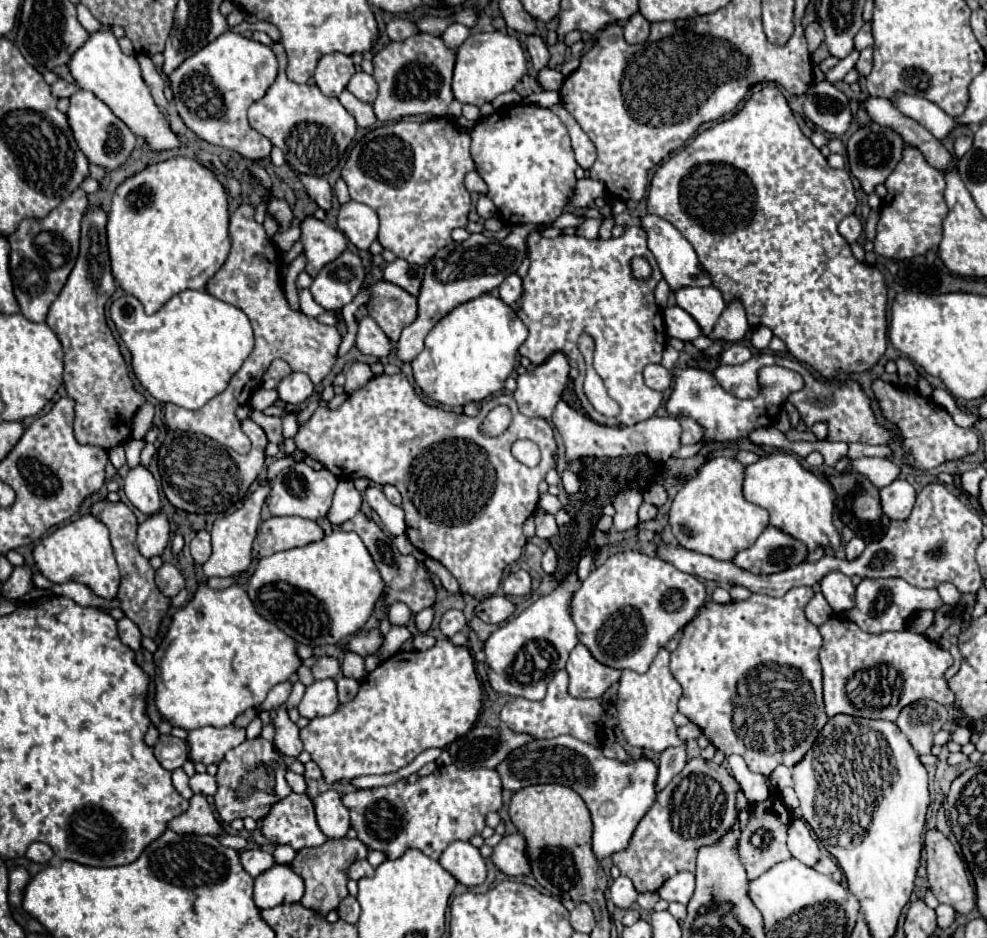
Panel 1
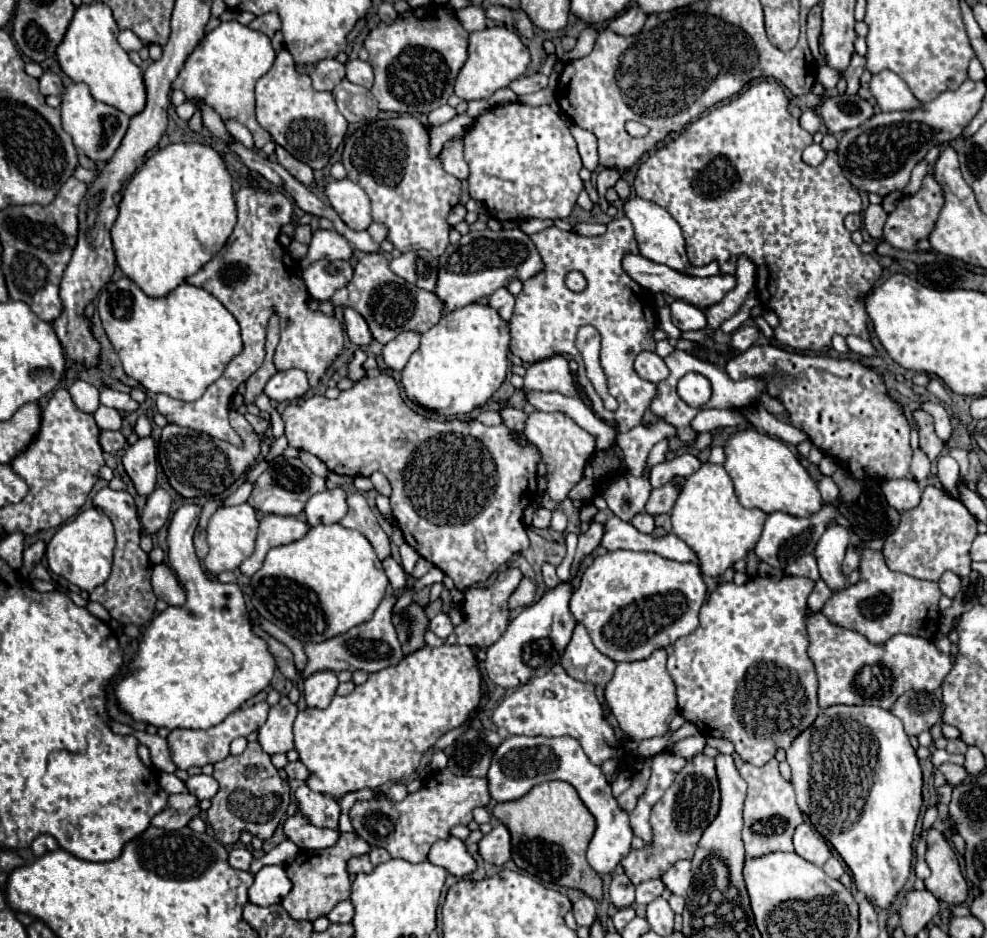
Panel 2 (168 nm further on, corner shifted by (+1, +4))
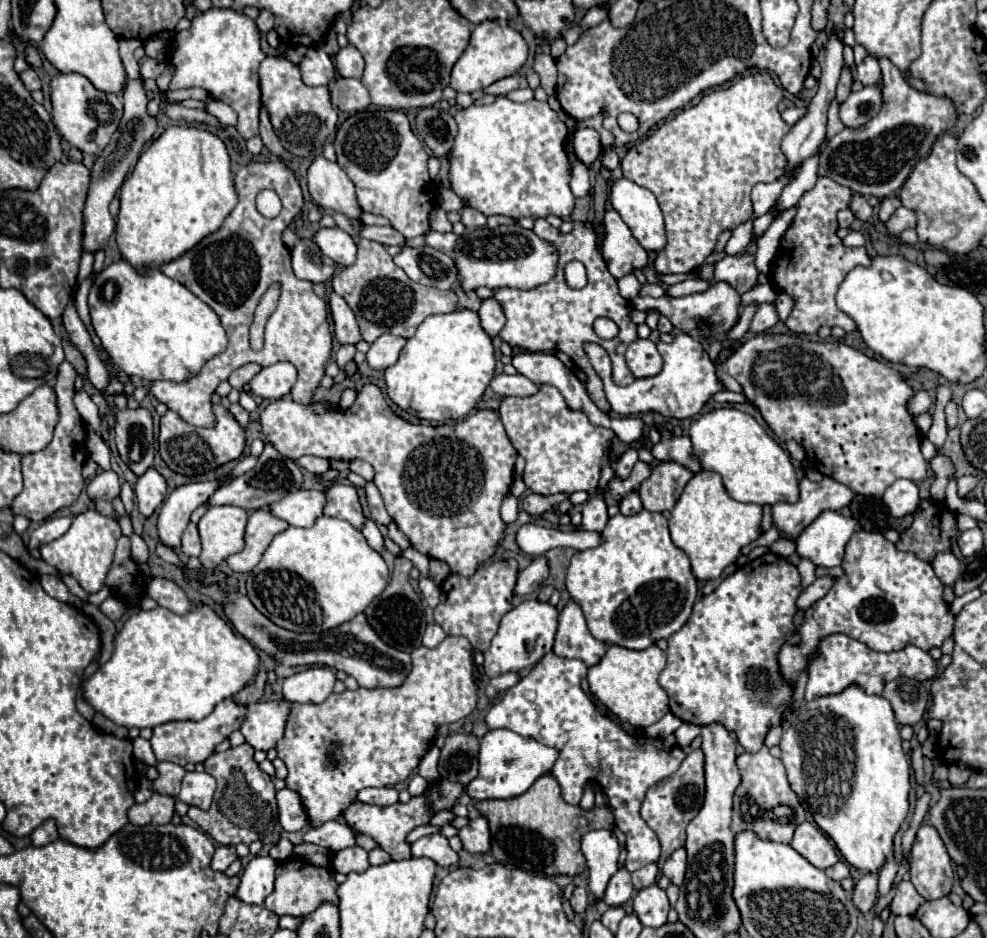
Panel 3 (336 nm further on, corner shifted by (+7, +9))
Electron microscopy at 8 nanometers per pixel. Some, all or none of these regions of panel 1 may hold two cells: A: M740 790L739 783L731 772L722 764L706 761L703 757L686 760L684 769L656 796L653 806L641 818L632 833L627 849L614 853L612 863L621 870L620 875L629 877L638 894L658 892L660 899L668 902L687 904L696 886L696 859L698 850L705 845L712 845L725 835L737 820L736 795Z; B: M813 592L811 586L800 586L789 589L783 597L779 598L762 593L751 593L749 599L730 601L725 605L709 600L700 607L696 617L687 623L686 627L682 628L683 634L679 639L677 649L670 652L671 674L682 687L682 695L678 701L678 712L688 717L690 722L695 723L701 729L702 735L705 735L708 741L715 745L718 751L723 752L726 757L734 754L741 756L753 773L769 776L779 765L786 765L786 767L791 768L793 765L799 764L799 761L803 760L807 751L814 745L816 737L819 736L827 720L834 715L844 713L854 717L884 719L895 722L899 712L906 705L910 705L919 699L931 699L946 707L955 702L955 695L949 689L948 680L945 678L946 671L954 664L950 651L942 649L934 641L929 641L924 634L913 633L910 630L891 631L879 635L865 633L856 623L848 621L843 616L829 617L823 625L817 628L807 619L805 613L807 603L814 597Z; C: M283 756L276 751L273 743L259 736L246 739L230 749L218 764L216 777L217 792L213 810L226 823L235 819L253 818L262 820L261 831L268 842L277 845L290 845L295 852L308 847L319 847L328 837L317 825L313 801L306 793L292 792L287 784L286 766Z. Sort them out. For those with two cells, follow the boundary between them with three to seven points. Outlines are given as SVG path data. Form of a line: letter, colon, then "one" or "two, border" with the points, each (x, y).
A: two, border (693, 872), (691, 870), (676, 872), (658, 891)
B: two, border (818, 628), (822, 639), (817, 654), (821, 667), (821, 693), (824, 711), (829, 717)
C: two, border (292, 792), (277, 801), (262, 820)

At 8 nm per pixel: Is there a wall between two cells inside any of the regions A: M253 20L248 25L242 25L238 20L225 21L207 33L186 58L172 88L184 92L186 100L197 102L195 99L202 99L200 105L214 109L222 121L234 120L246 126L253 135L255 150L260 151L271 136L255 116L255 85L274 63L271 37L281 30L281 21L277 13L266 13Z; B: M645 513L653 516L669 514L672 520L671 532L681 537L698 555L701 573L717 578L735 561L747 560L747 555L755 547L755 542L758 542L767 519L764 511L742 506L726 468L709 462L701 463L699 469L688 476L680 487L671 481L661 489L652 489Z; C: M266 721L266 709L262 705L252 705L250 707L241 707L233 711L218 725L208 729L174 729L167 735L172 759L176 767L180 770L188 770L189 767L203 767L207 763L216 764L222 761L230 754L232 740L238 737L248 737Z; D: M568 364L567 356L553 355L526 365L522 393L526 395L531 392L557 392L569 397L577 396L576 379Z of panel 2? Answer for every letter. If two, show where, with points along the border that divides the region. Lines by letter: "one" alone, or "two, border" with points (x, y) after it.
A: two, border (246, 25), (259, 32), (263, 32), (270, 38)
B: two, border (680, 487), (675, 500), (669, 513)
C: one
D: one

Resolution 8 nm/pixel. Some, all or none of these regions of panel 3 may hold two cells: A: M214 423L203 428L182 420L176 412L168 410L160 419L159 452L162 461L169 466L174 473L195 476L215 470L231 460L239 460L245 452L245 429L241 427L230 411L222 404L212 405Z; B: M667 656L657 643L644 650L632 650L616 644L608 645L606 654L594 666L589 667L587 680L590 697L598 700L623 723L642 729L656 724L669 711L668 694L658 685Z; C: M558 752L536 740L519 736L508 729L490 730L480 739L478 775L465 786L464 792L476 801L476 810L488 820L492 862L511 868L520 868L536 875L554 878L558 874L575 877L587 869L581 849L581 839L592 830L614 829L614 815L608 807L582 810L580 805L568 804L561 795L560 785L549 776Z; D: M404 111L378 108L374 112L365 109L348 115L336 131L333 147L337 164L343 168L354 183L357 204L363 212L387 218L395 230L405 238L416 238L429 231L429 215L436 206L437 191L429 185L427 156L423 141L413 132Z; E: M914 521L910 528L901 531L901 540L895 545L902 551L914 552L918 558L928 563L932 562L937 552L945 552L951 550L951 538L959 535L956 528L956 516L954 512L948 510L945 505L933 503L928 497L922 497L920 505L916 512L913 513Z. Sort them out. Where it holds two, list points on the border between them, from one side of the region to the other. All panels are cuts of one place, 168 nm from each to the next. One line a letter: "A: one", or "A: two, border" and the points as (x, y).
A: one
B: one
C: two, border (548, 773), (540, 775), (522, 793), (513, 797), (486, 798), (476, 801)
D: one
E: one

